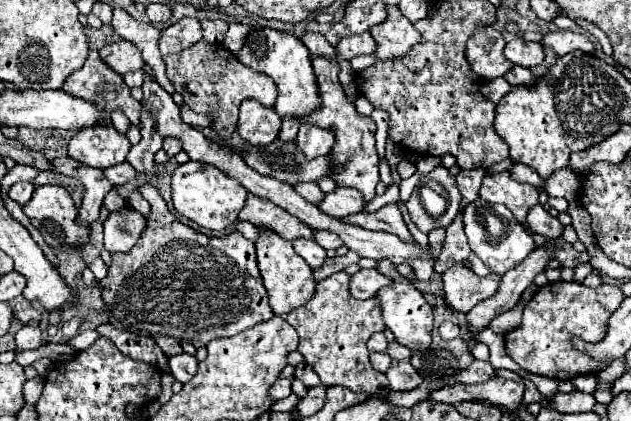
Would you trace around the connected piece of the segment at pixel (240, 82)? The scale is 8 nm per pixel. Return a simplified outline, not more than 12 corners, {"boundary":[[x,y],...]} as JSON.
{"boundary":[[204,39],[166,55],[166,75],[214,133],[236,131],[252,97],[272,107],[268,75]]}

